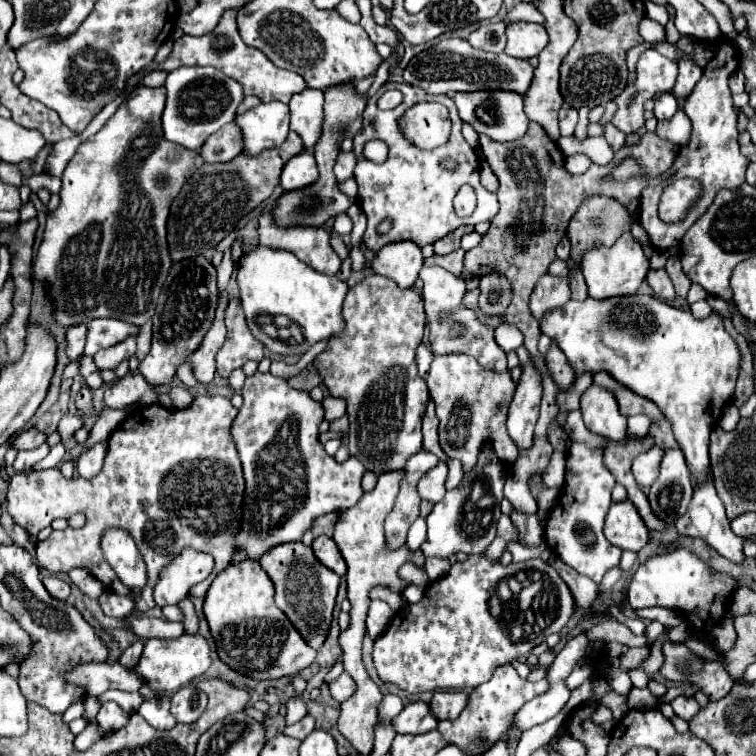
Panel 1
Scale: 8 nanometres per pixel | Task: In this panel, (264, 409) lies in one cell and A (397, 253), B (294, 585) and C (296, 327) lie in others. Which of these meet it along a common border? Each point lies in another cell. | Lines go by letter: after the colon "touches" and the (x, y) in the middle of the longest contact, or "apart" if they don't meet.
A: apart
B: touches (276, 546)
C: apart

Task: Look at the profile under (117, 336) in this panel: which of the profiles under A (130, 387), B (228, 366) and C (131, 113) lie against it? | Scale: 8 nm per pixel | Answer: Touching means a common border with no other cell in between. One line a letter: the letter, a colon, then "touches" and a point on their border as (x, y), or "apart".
A: apart
B: apart
C: touches (116, 319)

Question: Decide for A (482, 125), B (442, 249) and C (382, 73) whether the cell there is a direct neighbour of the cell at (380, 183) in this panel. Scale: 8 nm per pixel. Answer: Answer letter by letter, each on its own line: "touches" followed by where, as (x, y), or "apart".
A: touches (457, 110)
B: touches (452, 232)
C: touches (378, 90)

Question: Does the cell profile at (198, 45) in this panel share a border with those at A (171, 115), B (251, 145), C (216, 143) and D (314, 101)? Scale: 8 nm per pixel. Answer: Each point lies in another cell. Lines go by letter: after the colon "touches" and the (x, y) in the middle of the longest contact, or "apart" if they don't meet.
A: touches (216, 69)
B: touches (275, 100)
C: apart
D: touches (296, 94)

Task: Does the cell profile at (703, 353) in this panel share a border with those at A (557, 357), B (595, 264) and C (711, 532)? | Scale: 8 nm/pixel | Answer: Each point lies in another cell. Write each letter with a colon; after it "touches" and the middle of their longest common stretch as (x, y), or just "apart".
A: touches (566, 356)
B: touches (611, 296)
C: touches (703, 481)

